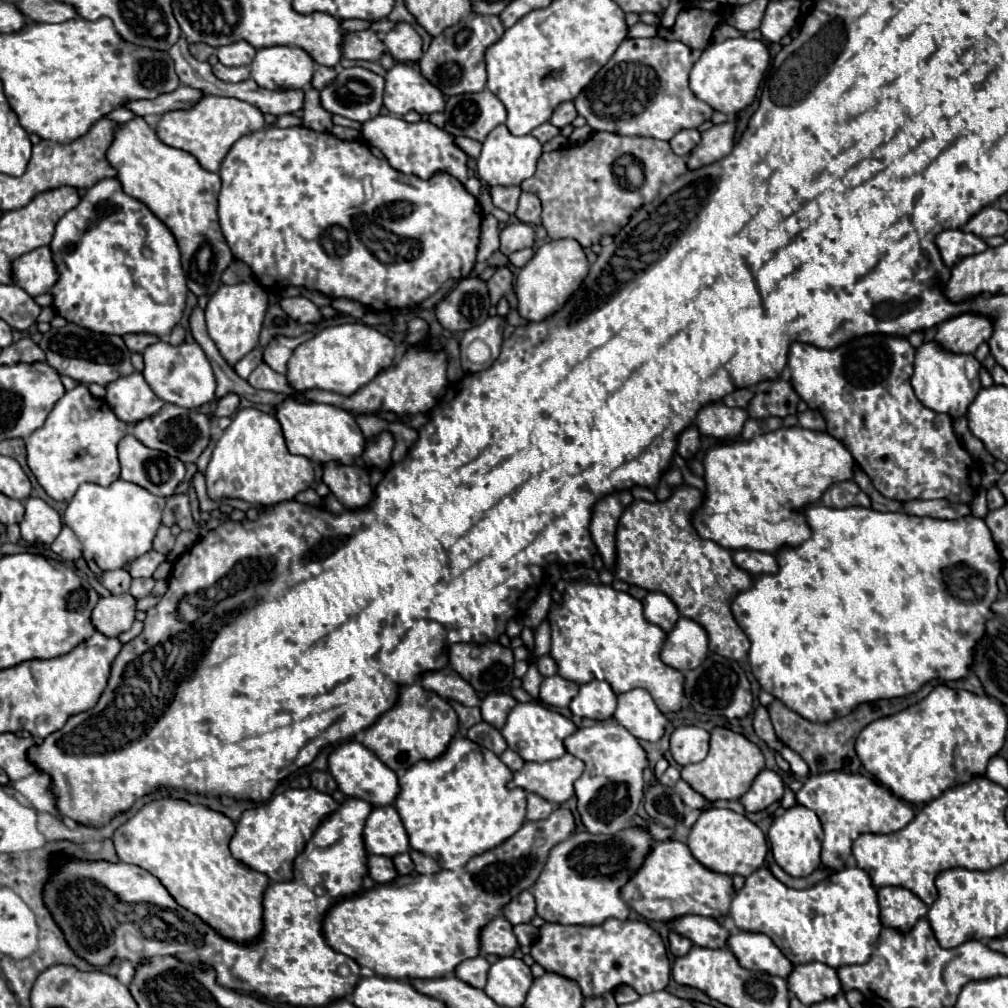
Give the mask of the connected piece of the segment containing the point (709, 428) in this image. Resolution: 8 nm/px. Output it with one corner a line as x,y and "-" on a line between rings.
708,403
696,415
696,427
702,435
716,437
720,441
732,441
740,435
748,411
740,407
726,407
724,403

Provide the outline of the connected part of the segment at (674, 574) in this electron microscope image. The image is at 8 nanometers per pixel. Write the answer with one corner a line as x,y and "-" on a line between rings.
690,485
674,487
666,501
632,501
618,521
616,565
612,573
630,585
668,595
682,617
688,617
706,629
710,651
728,659
742,659
750,649
750,641
734,621
730,603
736,595
752,587
752,579
734,565
728,549
714,541
706,541
696,533
690,515
700,503
702,493

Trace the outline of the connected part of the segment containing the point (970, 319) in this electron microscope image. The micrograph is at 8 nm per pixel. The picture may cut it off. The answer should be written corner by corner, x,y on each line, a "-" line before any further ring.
960,313
938,325
936,341
954,353
974,353
982,341
992,337
994,323
980,313

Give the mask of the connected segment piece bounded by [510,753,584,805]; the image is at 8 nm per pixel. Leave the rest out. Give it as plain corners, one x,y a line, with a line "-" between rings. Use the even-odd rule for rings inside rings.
570,753
546,763
526,763
514,773
512,787
532,791
550,803
564,803
574,795
574,781
582,775
584,763

